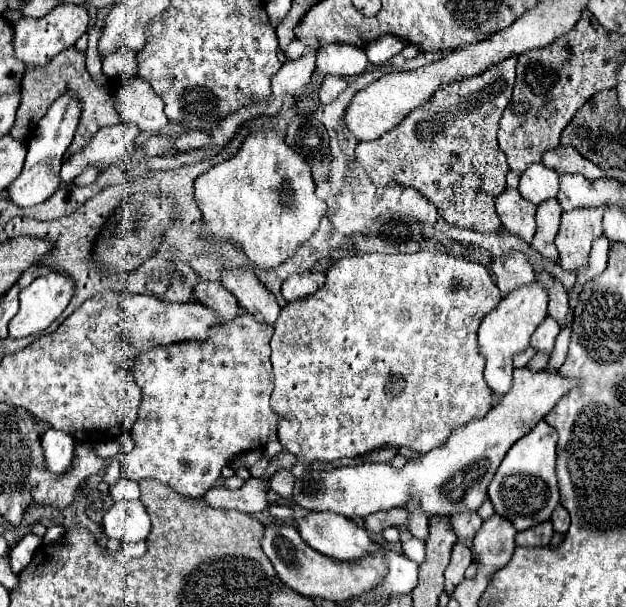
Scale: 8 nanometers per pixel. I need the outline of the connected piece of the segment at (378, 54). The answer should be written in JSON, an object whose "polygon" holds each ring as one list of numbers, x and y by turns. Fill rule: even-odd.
{"polygon":[[383,35,381,39,375,39,373,43,369,43,365,47,365,53,369,57,369,63,373,65,383,65,387,63,393,55,401,53,401,49,405,47,403,39,397,39,395,35]]}

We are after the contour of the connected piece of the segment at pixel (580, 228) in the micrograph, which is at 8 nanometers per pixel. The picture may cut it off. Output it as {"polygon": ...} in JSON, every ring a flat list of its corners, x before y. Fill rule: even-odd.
{"polygon":[[605,205,591,209,575,209,573,213,563,213,561,227,555,239,559,249,559,265,567,271,579,271,587,265,589,249,593,239,603,235,601,219]]}

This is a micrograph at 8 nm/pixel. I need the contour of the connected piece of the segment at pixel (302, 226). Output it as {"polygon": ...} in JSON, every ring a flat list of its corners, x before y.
{"polygon":[[275,129,249,133,235,157,199,175,195,181,195,201,203,213,207,239,219,245,233,241,259,269,273,269,289,259,319,227,319,221,327,209,325,203,315,195,309,161,301,159,301,155,297,155,297,151,285,143,285,135]]}

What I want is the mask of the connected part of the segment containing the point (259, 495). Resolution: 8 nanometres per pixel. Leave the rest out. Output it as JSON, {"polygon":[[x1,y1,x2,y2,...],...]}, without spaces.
{"polygon":[[249,479,241,489,229,491,225,487,213,487,211,491,205,493,205,501,211,507,221,507,221,509,237,509,241,513,257,515,267,507,267,485,263,485,259,479]]}

